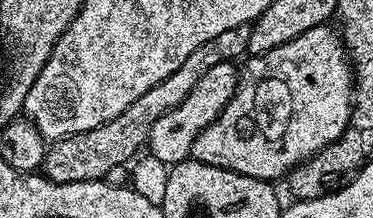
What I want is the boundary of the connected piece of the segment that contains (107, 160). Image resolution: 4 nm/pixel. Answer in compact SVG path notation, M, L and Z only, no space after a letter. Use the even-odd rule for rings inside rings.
M249 23L236 25L233 29L225 29L225 33L213 37L213 41L205 41L205 45L197 45L197 49L193 49L193 53L189 53L189 57L185 57L183 64L173 69L173 73L169 73L165 81L153 85L149 93L141 93L141 97L137 97L137 101L133 101L133 105L129 105L125 113L117 113L113 121L105 121L97 125L97 129L89 129L85 133L54 140L48 146L47 156L43 158L42 174L55 183L106 180L109 169L113 169L113 165L130 164L144 150L149 129L153 129L153 121L157 121L157 117L181 105L181 101L189 97L193 85L197 85L197 81L201 81L201 77L205 77L205 73L209 73L213 65L239 61L247 55L250 32Z

